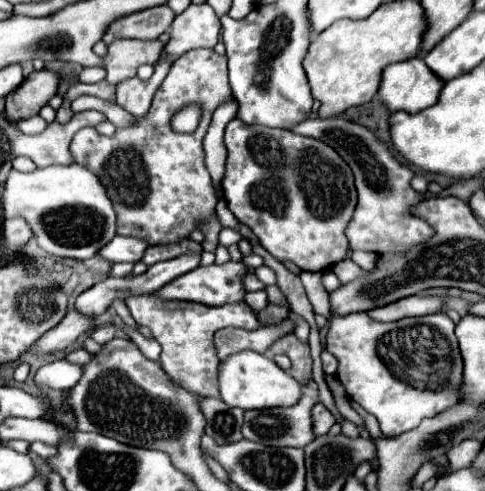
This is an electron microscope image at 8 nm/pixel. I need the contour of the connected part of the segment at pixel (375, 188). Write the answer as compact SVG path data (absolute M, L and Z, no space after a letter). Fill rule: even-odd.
M343 116L327 118L327 120L307 118L289 130L299 136L317 138L329 144L339 152L339 156L343 156L343 160L353 170L359 202L357 202L353 220L347 226L347 238L349 238L351 250L369 250L375 254L383 254L391 250L405 252L407 248L433 236L433 230L425 220L415 218L407 212L409 206L419 202L419 194L409 186L409 180L413 178L413 170L401 166L387 150L387 146L379 142L369 130L365 130L363 126L351 120L345 120Z

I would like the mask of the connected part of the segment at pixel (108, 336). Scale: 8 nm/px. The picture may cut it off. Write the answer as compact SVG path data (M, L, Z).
M113 326L95 328L95 330L91 330L91 334L89 334L89 338L93 338L93 340L99 342L99 344L107 344L109 340L113 340L113 336L115 336L115 328L113 328Z

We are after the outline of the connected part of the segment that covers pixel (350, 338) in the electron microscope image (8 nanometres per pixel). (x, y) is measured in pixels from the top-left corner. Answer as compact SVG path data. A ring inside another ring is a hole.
M304 271L299 277L314 313L323 315L329 320L325 348L339 360L339 368L337 368L339 382L345 386L353 402L357 402L363 410L367 410L379 420L383 436L399 436L407 430L413 430L423 418L431 418L459 402L463 362L459 356L457 338L453 334L455 324L445 314L419 316L415 320L401 318L399 322L377 322L371 320L365 312L331 316L329 294L321 283L322 273Z

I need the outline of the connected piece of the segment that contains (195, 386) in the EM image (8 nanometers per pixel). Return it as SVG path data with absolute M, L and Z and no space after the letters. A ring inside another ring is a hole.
M153 293L131 296L125 300L129 306L131 316L139 326L145 326L151 330L153 338L163 346L161 352L161 368L171 380L199 396L219 396L217 388L217 368L219 360L215 356L213 346L213 334L221 328L243 328L252 330L259 327L259 321L253 311L245 302L233 302L223 304L217 308L195 304L185 301L163 301Z

